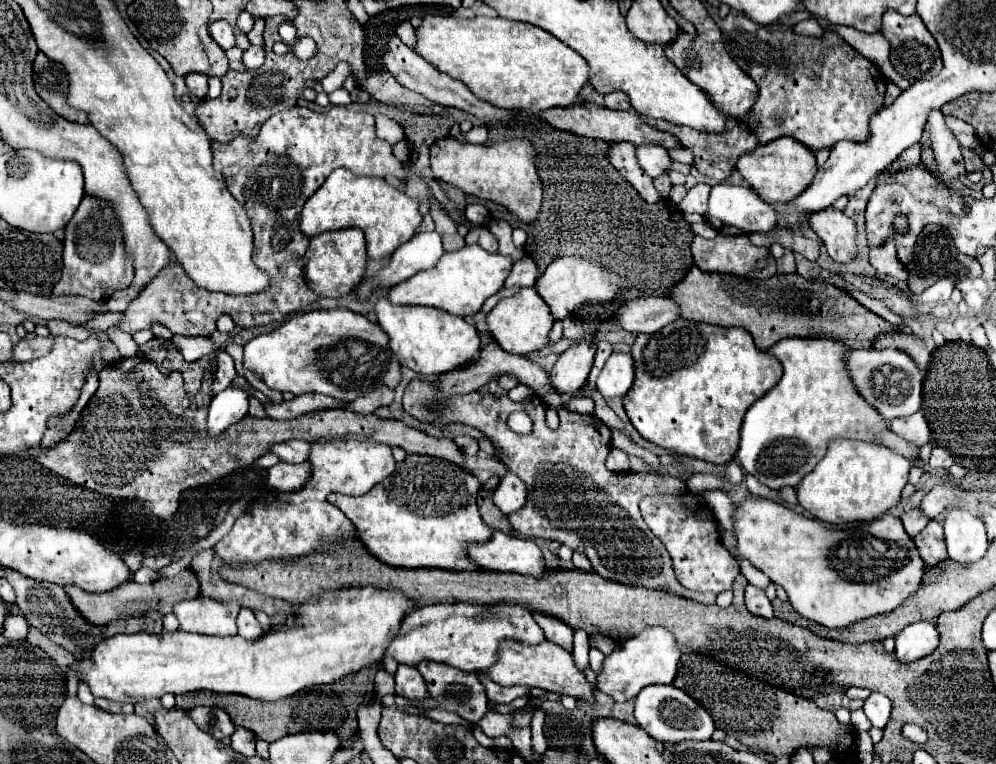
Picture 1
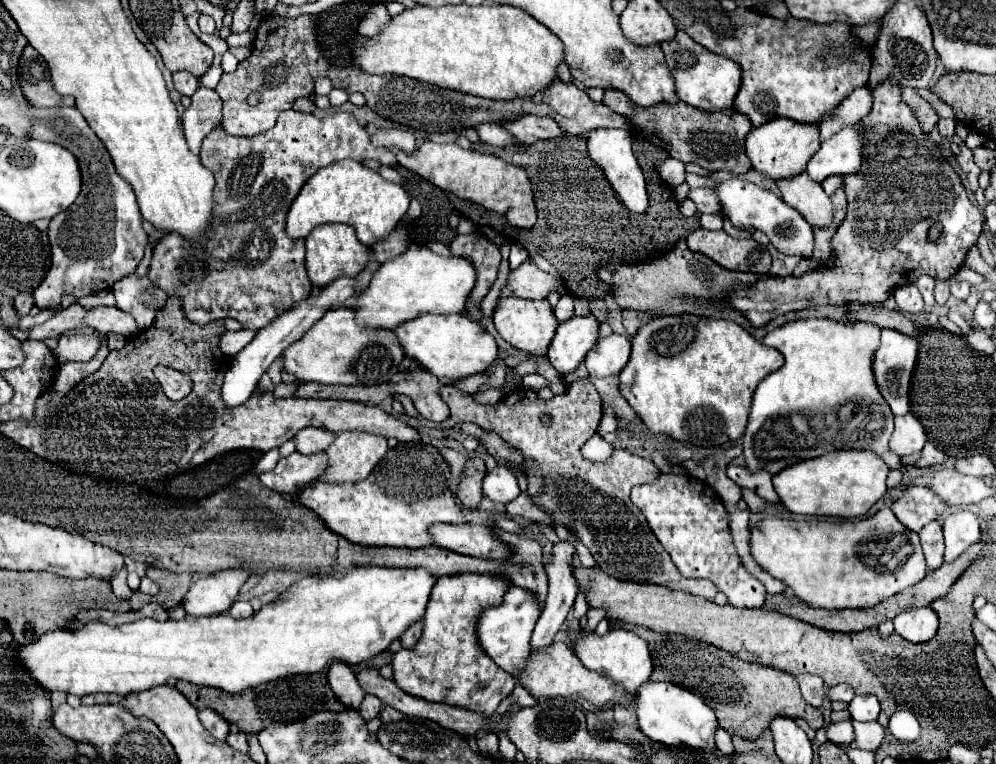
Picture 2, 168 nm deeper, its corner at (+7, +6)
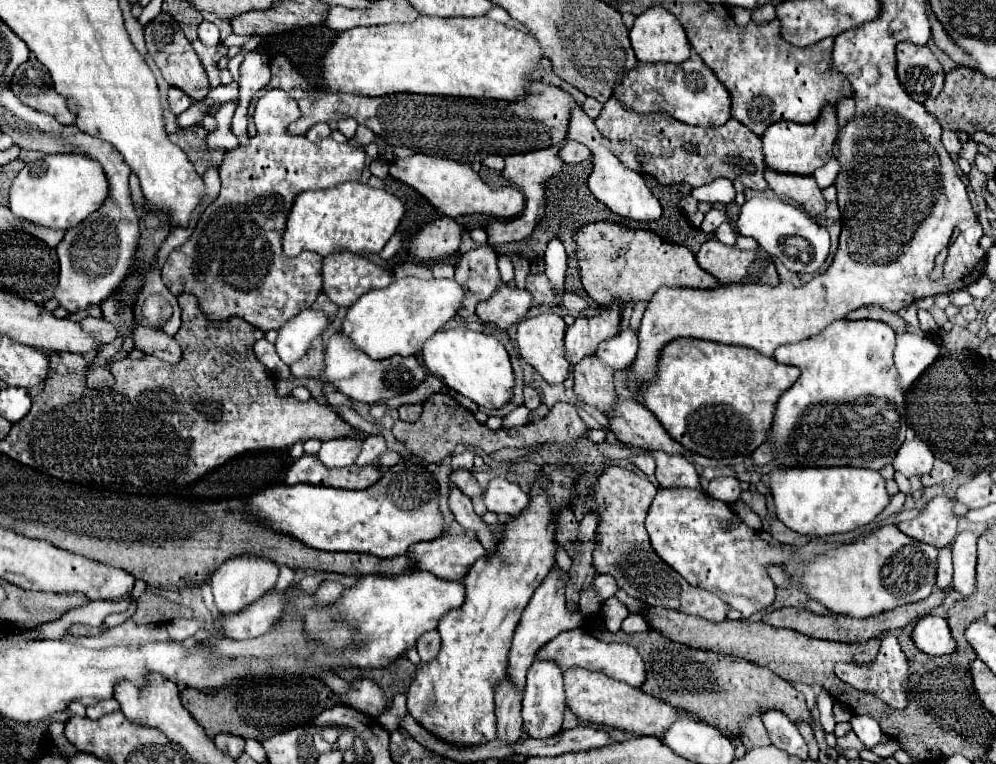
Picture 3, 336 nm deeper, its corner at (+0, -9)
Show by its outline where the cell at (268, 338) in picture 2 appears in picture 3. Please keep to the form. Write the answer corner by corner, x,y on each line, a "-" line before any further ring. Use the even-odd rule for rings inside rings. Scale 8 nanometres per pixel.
302,311
300,315
296,315
296,319
288,321
278,335
276,341
276,351
280,355
280,359
284,363
292,363
298,361
306,349
310,347
310,343
324,333
324,329
328,327
328,317
322,311

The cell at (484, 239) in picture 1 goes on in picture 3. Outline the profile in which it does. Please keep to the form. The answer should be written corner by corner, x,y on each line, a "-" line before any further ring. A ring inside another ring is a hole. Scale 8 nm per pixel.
490,245
468,251
460,257
454,279
464,287
464,301
458,307
460,317
474,315
476,303
488,299
502,283
496,267
498,255

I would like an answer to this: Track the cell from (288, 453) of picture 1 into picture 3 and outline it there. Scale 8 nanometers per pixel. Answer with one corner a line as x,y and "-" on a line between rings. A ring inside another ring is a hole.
338,437
322,443
322,449
318,451
318,457
324,459
328,467
348,467
356,461
364,439
354,437

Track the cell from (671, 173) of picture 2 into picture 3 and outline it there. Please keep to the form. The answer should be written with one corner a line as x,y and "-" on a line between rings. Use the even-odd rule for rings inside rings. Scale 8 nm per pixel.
716,179
714,183
692,189
692,197
696,197
698,201
708,201
708,203
728,205
734,201
734,195
736,193
730,179

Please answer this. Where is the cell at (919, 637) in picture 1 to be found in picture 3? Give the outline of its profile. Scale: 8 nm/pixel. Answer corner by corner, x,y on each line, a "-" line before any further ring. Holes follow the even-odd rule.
924,615
918,619
912,639
916,647
928,655
948,655
956,651
956,641
950,635
950,627
944,617

